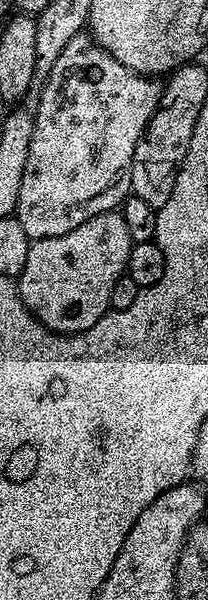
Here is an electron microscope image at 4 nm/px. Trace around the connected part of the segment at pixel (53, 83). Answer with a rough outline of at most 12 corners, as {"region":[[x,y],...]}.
{"region":[[72,36],[41,83],[16,217],[117,211],[163,83]]}

